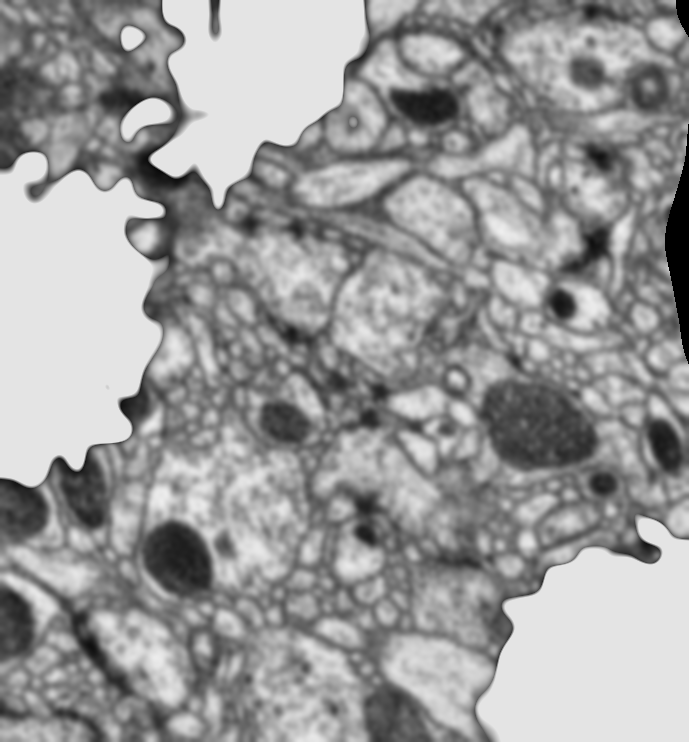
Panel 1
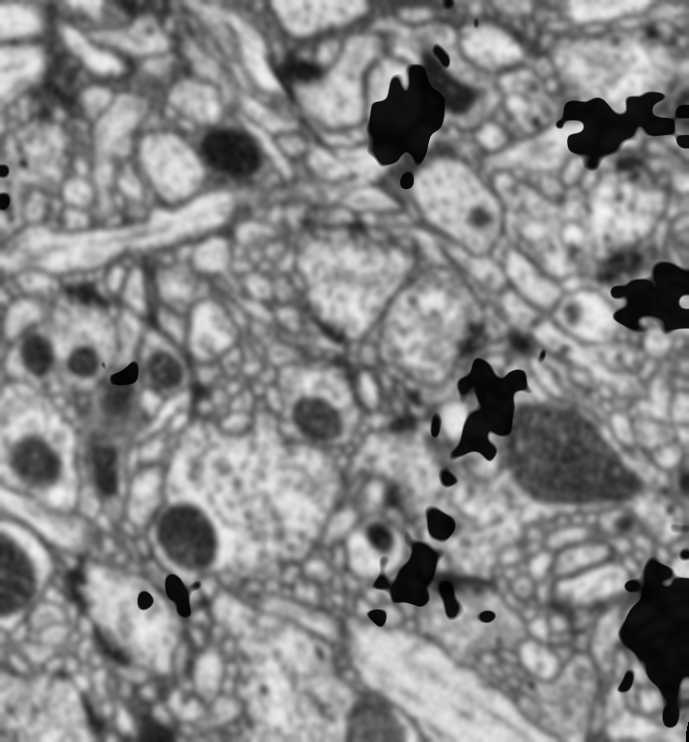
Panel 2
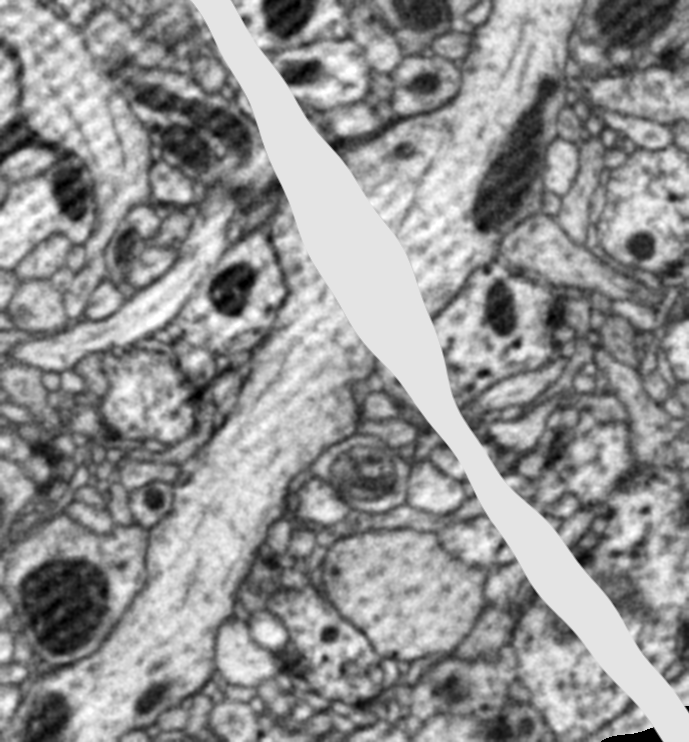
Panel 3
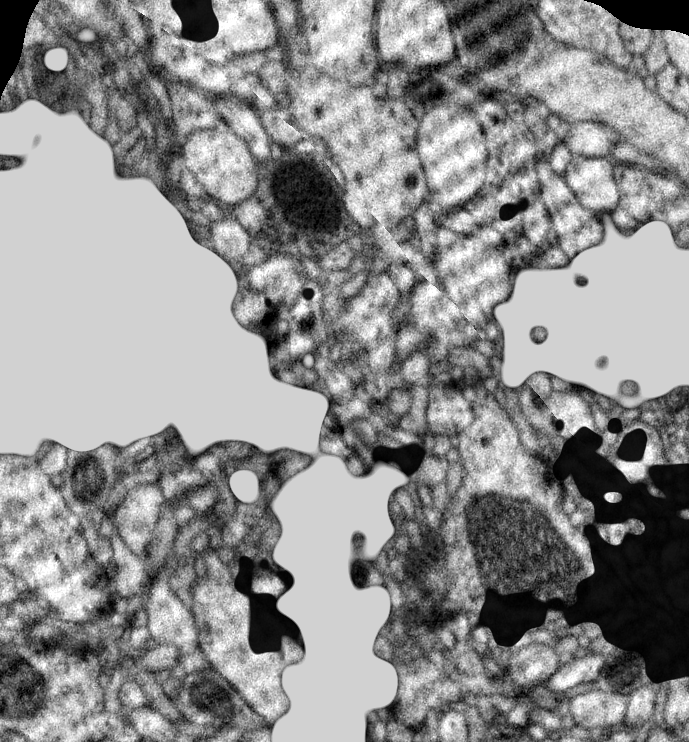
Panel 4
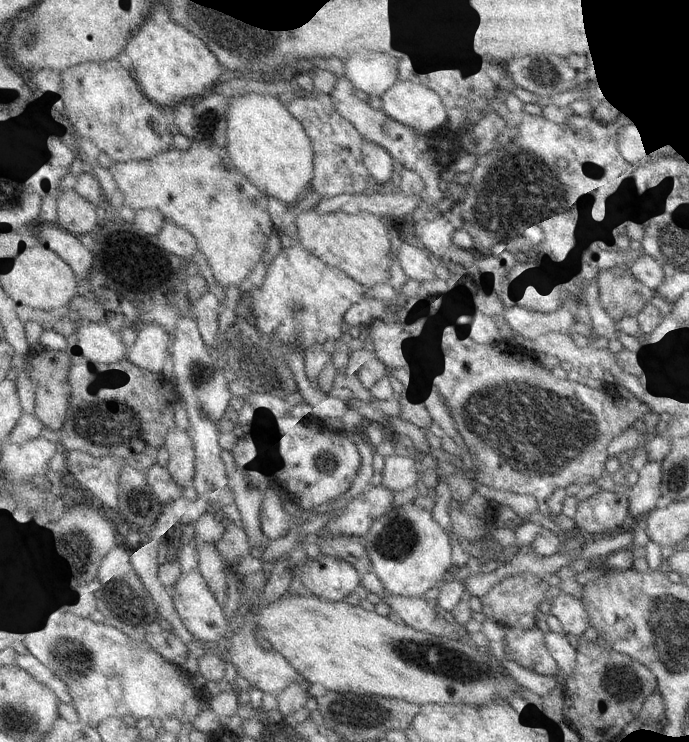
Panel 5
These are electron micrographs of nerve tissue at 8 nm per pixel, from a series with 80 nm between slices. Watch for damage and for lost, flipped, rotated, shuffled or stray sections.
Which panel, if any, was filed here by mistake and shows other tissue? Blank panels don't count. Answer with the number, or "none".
3

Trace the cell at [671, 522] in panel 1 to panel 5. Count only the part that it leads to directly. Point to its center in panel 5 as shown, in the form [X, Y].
[668, 525]

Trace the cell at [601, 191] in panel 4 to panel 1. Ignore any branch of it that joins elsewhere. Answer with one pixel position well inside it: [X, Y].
[434, 53]

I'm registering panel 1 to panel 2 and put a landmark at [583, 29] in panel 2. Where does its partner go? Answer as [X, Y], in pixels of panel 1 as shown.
[527, 22]

